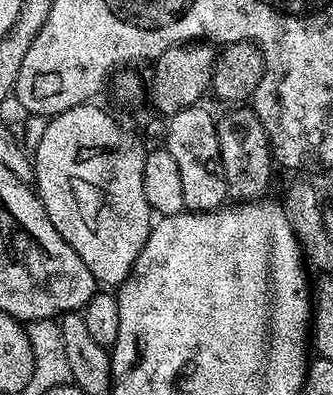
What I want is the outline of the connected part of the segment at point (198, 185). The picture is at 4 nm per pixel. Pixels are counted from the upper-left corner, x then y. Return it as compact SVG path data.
M202 104L189 106L180 112L169 115L164 135L164 148L168 152L172 152L172 156L176 159L176 165L178 171L180 171L181 186L184 192L184 204L186 205L186 210L190 212L217 210L228 198L226 181L224 180L224 160L220 160L218 123L215 115L210 115L204 107L205 105Z

